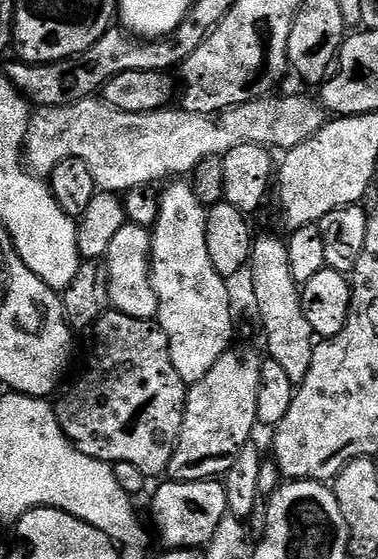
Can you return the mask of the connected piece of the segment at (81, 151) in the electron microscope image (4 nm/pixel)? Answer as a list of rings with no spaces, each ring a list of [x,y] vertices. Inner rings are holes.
[[[289,94],[286,98],[277,97],[278,96],[266,96],[264,98],[256,98],[247,104],[239,104],[238,106],[233,106],[229,110],[222,110],[219,114],[196,114],[195,112],[187,112],[180,108],[166,108],[163,110],[156,110],[155,112],[143,112],[142,114],[139,112],[123,112],[122,110],[111,108],[104,100],[98,100],[96,97],[84,98],[75,104],[67,104],[66,106],[43,106],[32,111],[29,120],[29,131],[25,137],[23,158],[27,163],[28,169],[38,176],[47,176],[63,160],[78,158],[87,164],[87,168],[91,168],[91,176],[95,176],[95,184],[97,185],[98,191],[124,192],[136,186],[157,184],[160,178],[165,178],[168,174],[177,174],[173,176],[192,175],[196,166],[199,165],[201,161],[207,160],[208,157],[222,157],[227,152],[231,152],[231,148],[239,148],[239,144],[255,144],[256,146],[272,148],[274,151],[281,150],[280,152],[291,151],[299,144],[303,144],[311,136],[315,136],[315,132],[319,132],[321,127],[325,125],[327,114],[320,101],[313,99],[312,102],[311,99],[304,98],[301,94]]]

